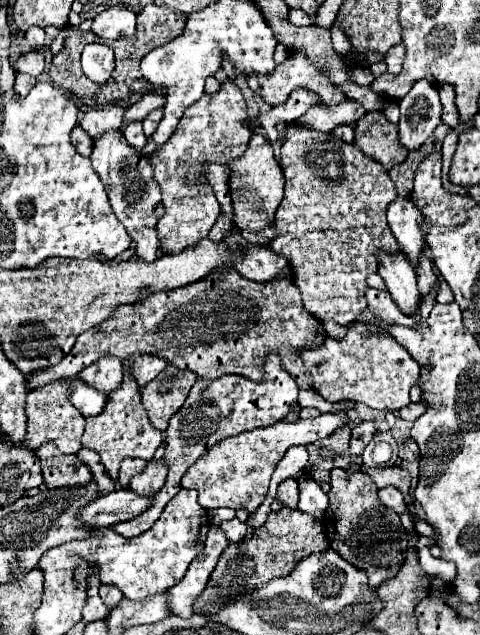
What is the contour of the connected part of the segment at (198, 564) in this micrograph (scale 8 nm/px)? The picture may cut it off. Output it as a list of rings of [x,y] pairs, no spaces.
[[[212,525],[210,531],[208,531],[204,551],[190,563],[184,579],[178,585],[174,585],[172,589],[168,589],[170,607],[176,615],[190,617],[194,613],[192,603],[200,595],[200,591],[204,591],[204,587],[208,583],[208,577],[214,571],[214,567],[218,563],[218,557],[224,551],[226,545],[228,545],[228,539],[224,539],[224,533],[220,531],[220,527]]]

